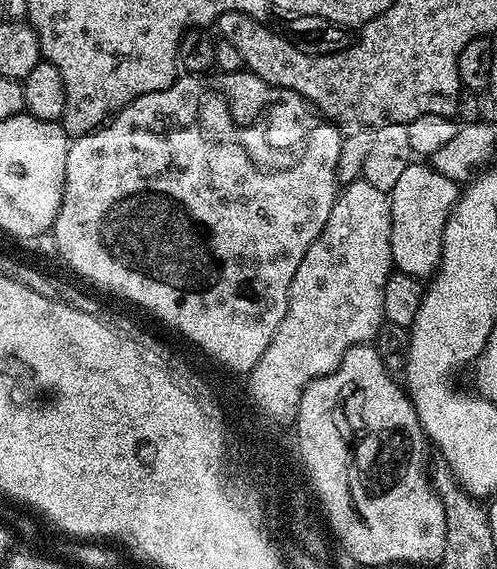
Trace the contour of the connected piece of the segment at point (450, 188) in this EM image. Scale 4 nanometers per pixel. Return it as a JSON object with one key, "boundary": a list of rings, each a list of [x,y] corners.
{"boundary":[[[412,160],[409,168],[390,190],[391,200],[391,261],[400,274],[420,280],[430,279],[441,261],[441,244],[445,224],[461,193],[460,183],[441,176],[423,160]]]}

